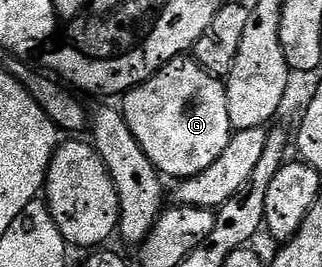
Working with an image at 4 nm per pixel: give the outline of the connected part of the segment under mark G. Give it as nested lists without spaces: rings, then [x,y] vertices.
[[[193,57],[168,61],[148,81],[125,92],[122,101],[120,110],[132,137],[136,137],[154,168],[163,176],[171,175],[174,181],[204,173],[228,149],[232,128],[226,84],[219,76],[204,70]]]

